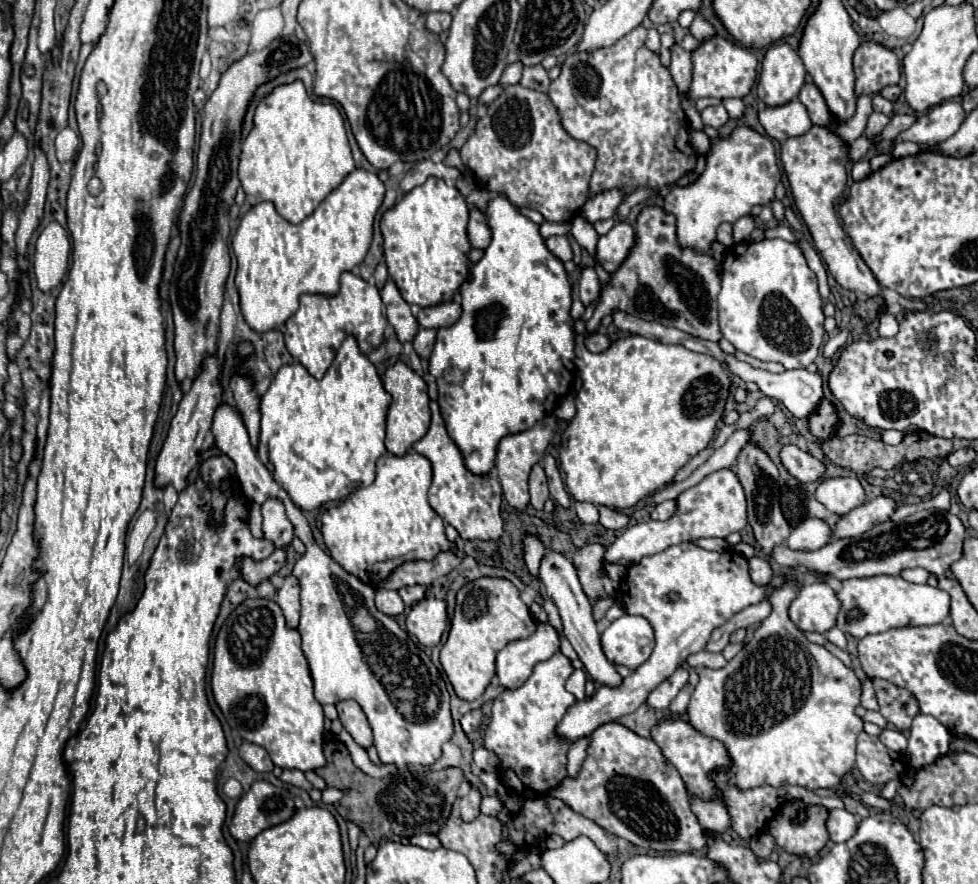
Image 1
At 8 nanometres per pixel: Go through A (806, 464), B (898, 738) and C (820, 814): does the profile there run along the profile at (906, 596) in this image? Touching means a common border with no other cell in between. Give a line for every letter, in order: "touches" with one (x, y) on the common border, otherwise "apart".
A: apart
B: apart
C: apart

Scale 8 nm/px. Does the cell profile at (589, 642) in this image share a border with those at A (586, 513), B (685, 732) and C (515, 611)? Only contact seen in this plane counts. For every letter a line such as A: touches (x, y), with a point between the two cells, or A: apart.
A: apart
B: apart
C: apart

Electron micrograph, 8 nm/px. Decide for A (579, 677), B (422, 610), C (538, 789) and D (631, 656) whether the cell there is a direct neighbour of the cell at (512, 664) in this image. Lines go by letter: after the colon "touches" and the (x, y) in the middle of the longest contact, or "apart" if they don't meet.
A: apart
B: apart
C: touches (532, 671)
D: apart

